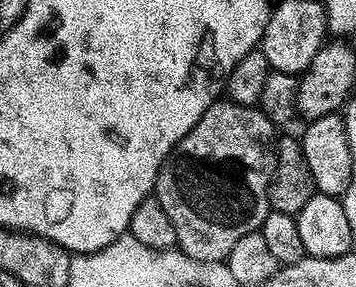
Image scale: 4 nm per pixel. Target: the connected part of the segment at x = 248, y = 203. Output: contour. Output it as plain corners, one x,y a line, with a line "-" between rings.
220,99
211,105
205,111
205,115
201,115
201,119
193,127
193,131
189,131
189,135
182,137
175,145
174,149
167,154
167,160
159,169
159,177
155,180
153,190
154,196
158,197
161,207
165,210
165,215
168,215
172,220
175,231
175,239
178,248
183,250
183,253
189,255
194,261
200,261
206,265
220,264
224,262
234,244
238,242
244,235
258,232
271,212
269,195
269,187
271,179
275,176
275,155
277,152
277,132
276,126
273,124
270,117
263,112
262,108
254,105
239,105
237,102
230,99

